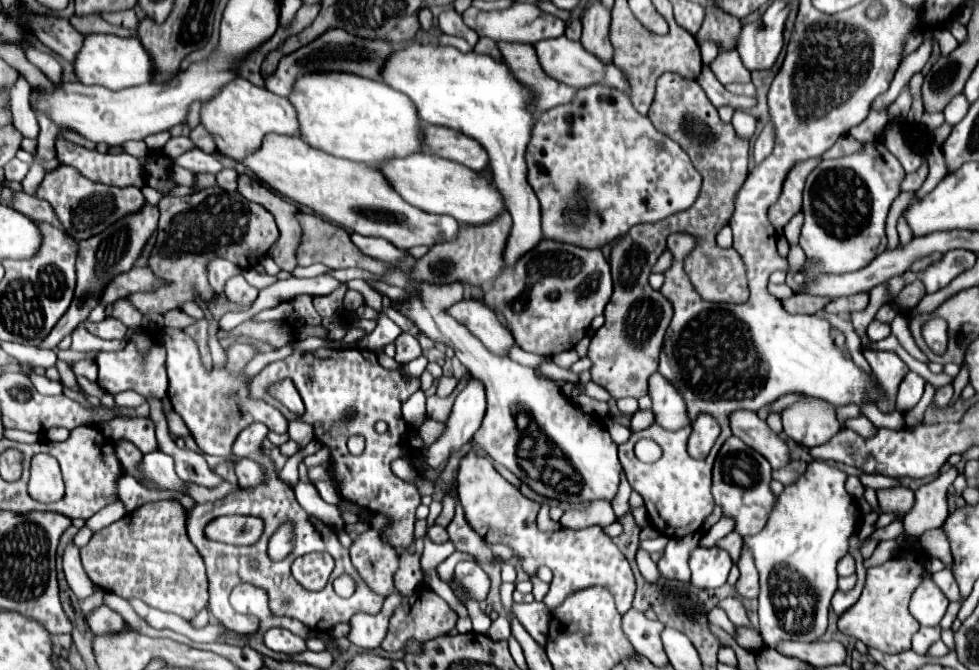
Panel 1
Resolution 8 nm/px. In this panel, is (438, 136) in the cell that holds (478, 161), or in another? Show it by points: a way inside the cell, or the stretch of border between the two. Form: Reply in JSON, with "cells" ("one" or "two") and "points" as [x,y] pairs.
{"cells":"one","points":[[458,151]]}

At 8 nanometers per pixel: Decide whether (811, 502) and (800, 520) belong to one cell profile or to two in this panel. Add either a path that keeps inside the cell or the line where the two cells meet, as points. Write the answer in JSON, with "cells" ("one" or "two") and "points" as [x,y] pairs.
{"cells":"one","points":[[809,511]]}

